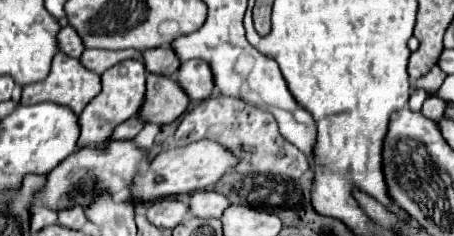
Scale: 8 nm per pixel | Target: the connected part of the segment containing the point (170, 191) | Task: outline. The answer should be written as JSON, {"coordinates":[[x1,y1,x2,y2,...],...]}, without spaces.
{"coordinates":[[199,140,191,142,181,148,173,148,167,152,161,152,151,166,145,170,145,174,139,174,131,186,131,194,135,200,149,202,157,200,163,196,173,196,173,194,189,194,195,190,203,190,213,186,223,174,231,172,239,164,239,158,227,150,227,146,211,140]]}

